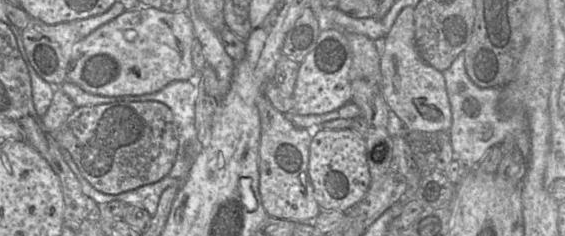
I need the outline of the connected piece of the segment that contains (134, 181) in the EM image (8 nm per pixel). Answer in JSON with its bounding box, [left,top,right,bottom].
[53,101,179,195]

